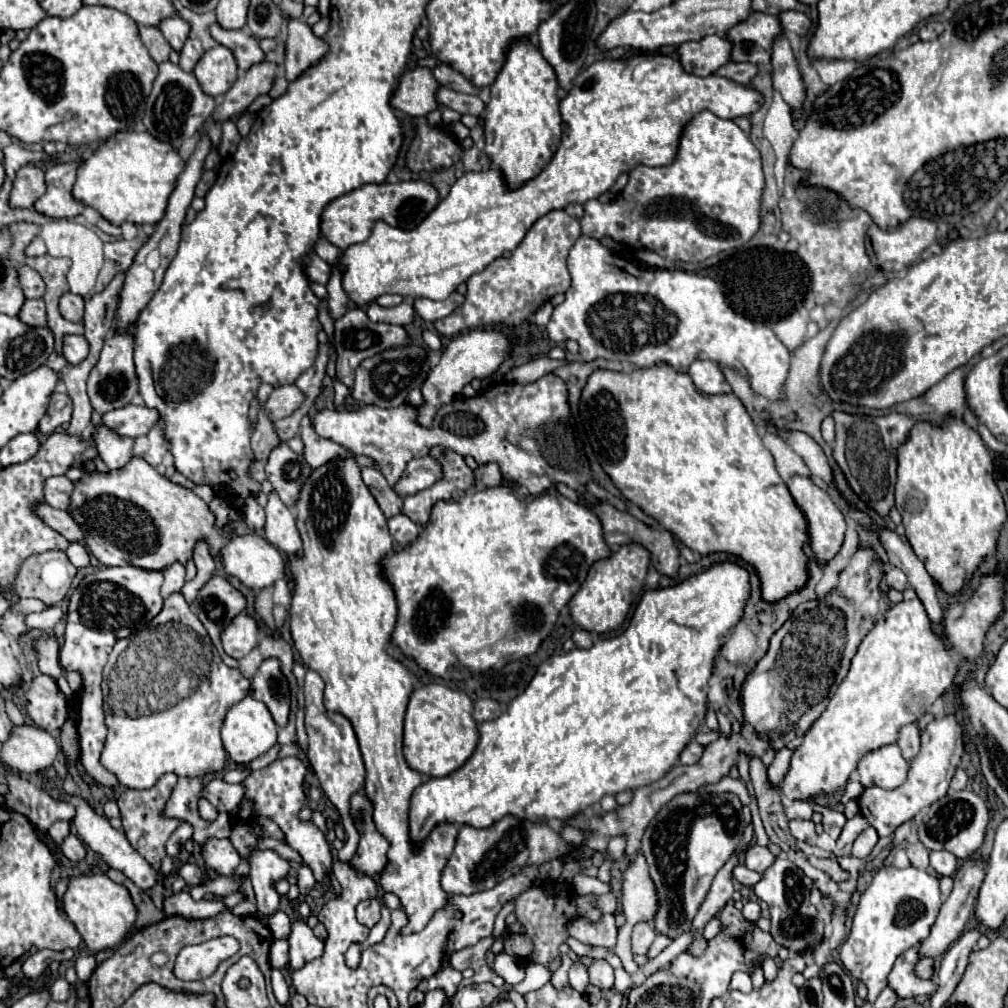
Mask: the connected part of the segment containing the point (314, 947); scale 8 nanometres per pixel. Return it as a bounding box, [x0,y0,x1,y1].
[288,921,324,969]

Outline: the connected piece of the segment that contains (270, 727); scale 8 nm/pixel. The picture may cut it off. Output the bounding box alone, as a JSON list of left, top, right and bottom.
[222,695,278,765]

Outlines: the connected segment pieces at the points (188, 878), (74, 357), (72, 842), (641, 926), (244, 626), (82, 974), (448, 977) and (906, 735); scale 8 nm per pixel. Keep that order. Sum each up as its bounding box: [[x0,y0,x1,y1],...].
[[178,863,204,886],[62,335,88,363],[60,833,86,861],[632,921,656,955],[220,613,258,659],[76,954,97,982],[418,961,462,997],[898,725,920,761]]

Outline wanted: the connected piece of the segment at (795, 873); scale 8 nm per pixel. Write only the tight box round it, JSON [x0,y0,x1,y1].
[752,857,824,953]

